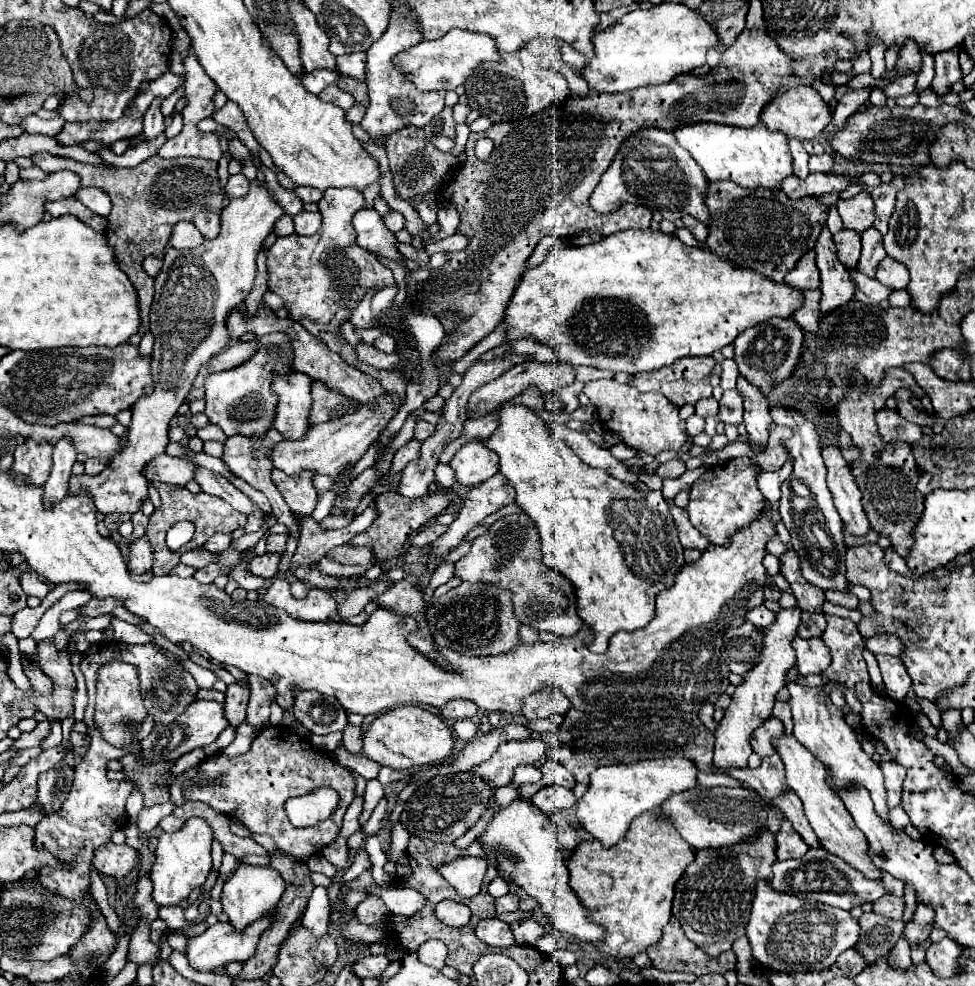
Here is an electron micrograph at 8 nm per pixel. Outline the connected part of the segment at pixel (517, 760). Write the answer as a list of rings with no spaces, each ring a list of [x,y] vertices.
[[[530,738],[522,742],[500,744],[498,750],[486,762],[472,768],[474,774],[488,780],[494,788],[504,786],[512,780],[514,768],[522,764],[534,764],[548,754],[548,746],[542,738]]]

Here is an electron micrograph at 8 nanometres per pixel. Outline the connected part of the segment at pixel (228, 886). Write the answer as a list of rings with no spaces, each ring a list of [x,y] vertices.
[[[238,862],[232,876],[224,880],[222,888],[222,908],[228,916],[228,920],[234,924],[236,930],[246,928],[250,922],[262,918],[266,912],[270,912],[278,900],[282,898],[282,892],[286,888],[286,882],[274,872],[270,866],[252,866],[246,862]]]

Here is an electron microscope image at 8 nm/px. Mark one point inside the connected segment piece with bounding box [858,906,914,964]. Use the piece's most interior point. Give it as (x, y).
(877, 935)

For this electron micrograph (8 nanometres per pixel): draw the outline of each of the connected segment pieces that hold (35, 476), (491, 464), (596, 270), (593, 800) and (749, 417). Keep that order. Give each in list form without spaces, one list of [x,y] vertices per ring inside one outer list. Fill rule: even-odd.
[[[26,440],[24,444],[16,446],[14,450],[14,464],[12,472],[26,476],[24,482],[30,486],[42,486],[50,474],[52,466],[52,446],[50,444],[36,444],[32,440]]]
[[[476,440],[464,444],[454,454],[454,458],[450,460],[450,468],[454,470],[458,484],[472,488],[498,472],[498,456]]]
[[[622,230],[586,246],[550,248],[544,262],[528,268],[506,308],[506,342],[532,336],[554,348],[558,362],[612,372],[652,372],[686,356],[710,356],[732,344],[746,328],[774,316],[790,318],[802,306],[802,290],[774,284],[750,268],[730,264],[708,248],[686,246],[660,230]]]
[[[652,758],[638,760],[634,764],[614,764],[596,768],[590,774],[586,794],[578,800],[576,818],[604,846],[614,846],[628,832],[628,826],[636,816],[660,808],[670,794],[694,788],[696,776],[698,768],[688,758]]]
[[[742,376],[738,378],[738,390],[744,396],[744,424],[750,436],[750,442],[760,444],[762,448],[766,448],[768,444],[768,436],[770,436],[770,406],[766,402],[766,398],[762,396],[760,388],[752,386],[748,380],[744,380]]]

